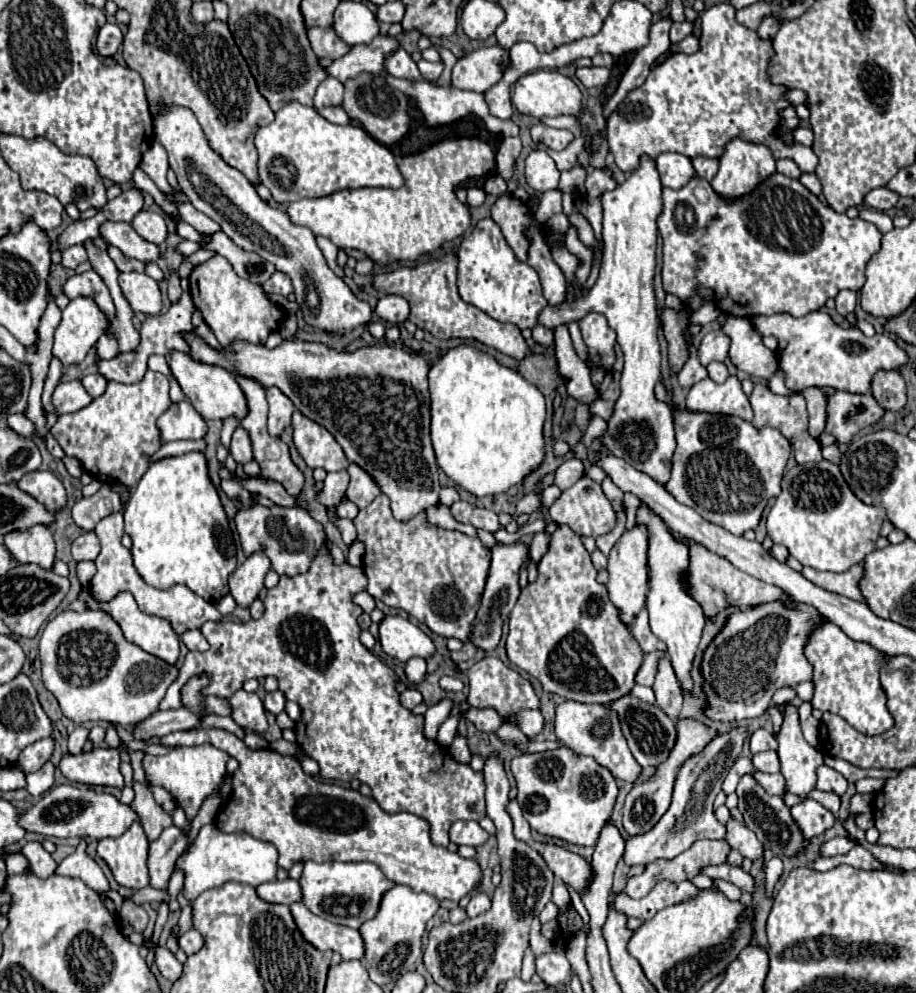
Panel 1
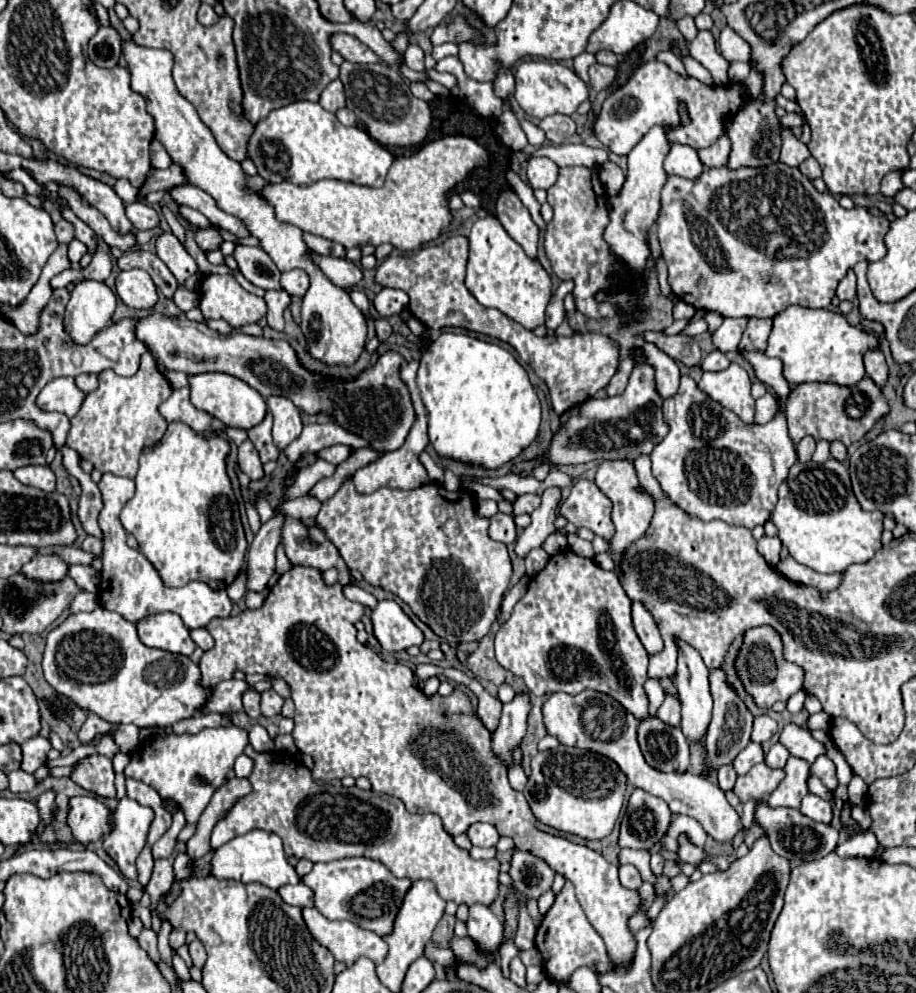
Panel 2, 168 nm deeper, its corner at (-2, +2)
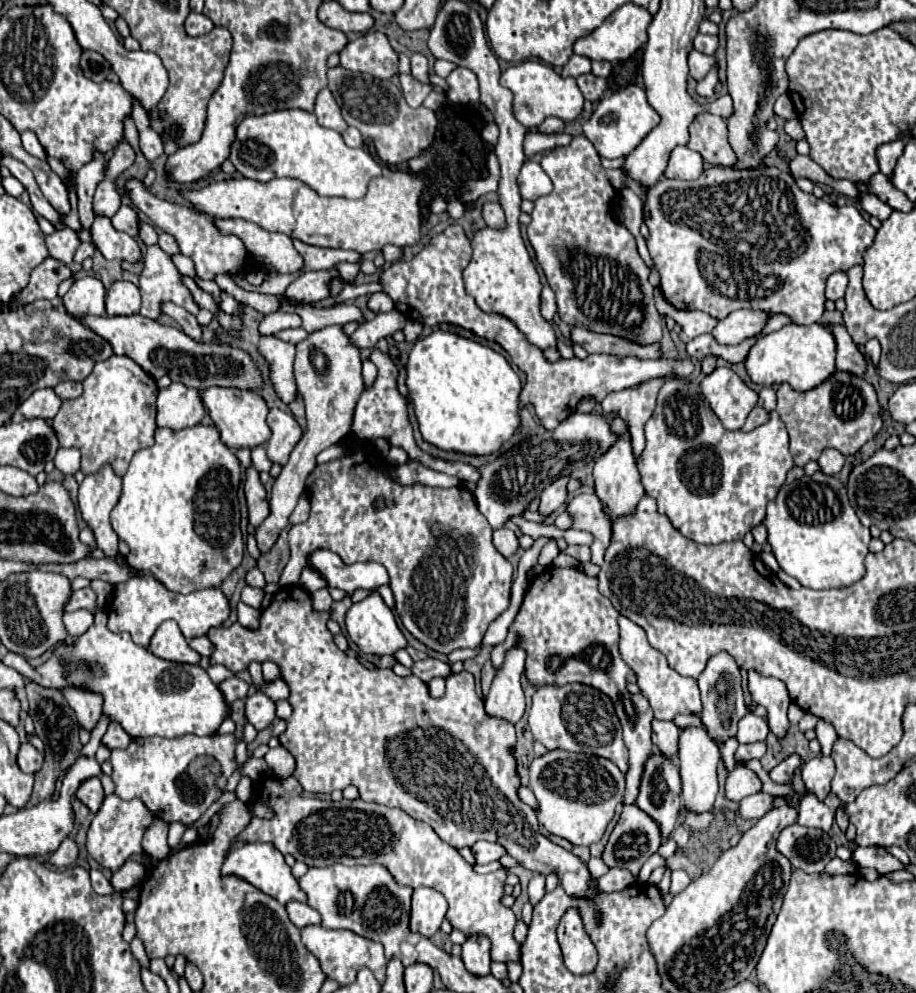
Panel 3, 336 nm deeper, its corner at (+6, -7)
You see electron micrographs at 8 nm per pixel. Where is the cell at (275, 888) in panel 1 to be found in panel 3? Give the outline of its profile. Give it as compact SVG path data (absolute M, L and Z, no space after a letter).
M290 901L290 903L286 903L286 911L288 911L288 915L290 915L290 921L292 921L296 927L318 925L318 923L320 923L318 911L314 911L308 903Z

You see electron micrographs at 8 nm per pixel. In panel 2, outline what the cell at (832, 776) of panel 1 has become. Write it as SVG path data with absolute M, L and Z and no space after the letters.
M818 756L816 762L810 766L810 772L822 780L822 784L828 790L836 790L838 780L836 780L836 766L828 756Z

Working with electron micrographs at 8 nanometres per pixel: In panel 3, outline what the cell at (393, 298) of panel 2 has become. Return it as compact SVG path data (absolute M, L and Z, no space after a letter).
M374 293L370 295L370 301L368 301L368 309L374 311L374 313L386 313L386 311L392 311L394 309L394 301L386 295L386 293Z

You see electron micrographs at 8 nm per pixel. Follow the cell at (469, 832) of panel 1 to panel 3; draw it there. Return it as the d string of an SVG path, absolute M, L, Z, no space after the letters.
M482 839L482 841L476 841L470 849L472 849L474 857L476 857L476 863L482 863L482 865L500 859L500 857L506 853L502 845L490 843L490 841L484 841L484 839Z

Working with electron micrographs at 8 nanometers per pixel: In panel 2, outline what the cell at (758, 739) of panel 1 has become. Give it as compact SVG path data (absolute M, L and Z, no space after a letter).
M762 714L762 716L754 718L754 730L752 730L752 740L754 742L766 742L776 732L778 732L778 726L776 726L776 722L770 716Z

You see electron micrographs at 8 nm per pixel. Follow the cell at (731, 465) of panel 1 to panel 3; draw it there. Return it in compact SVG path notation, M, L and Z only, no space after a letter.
M676 377L668 379L658 393L656 411L646 423L646 449L638 459L646 495L654 497L656 493L658 511L664 513L684 537L696 543L744 539L752 527L762 523L768 501L774 499L792 467L794 461L788 451L788 431L776 411L770 411L768 421L750 433L728 431L702 397L700 387L694 381L680 381Z

